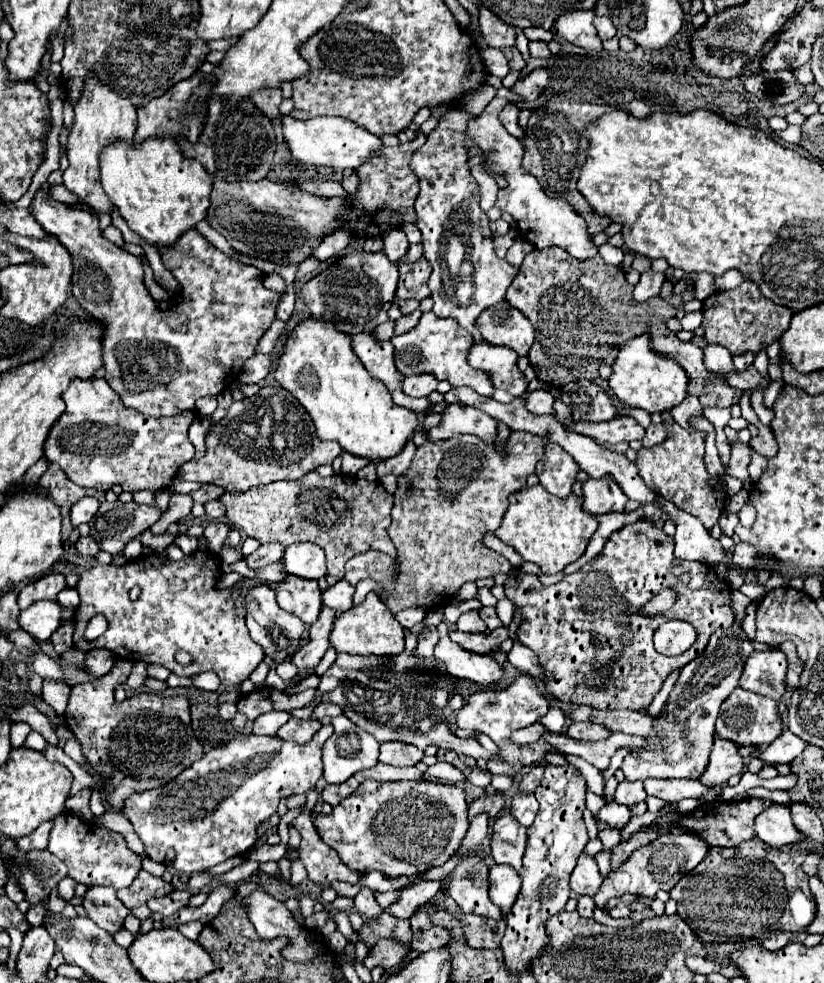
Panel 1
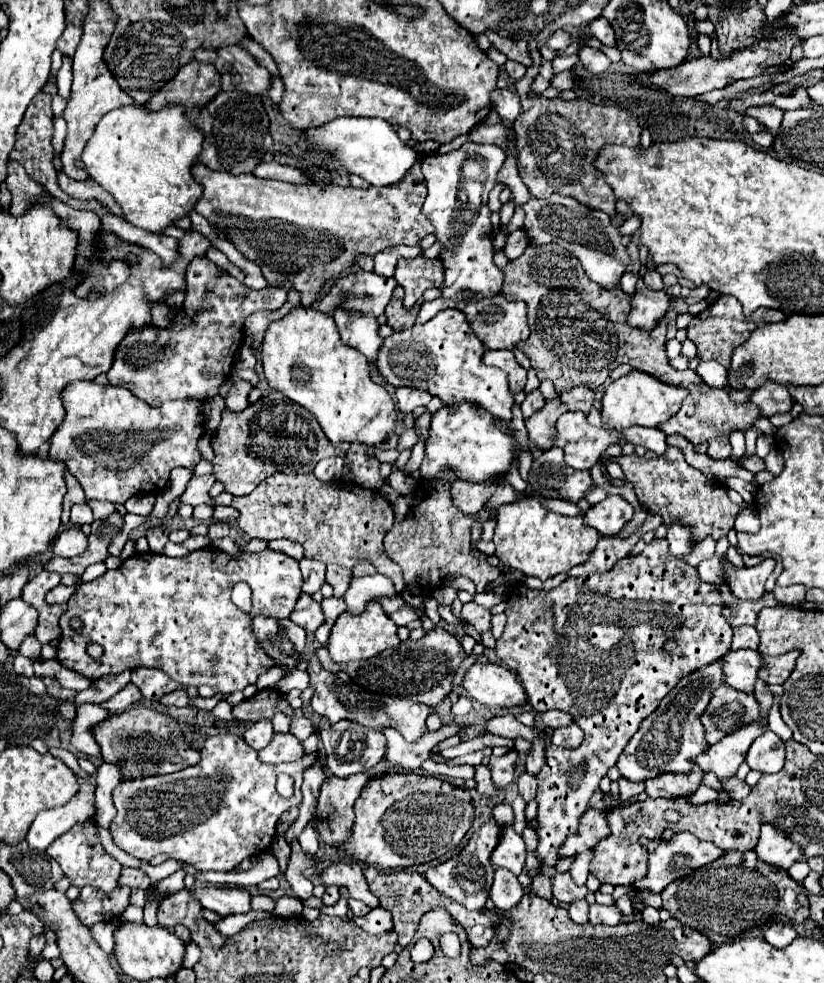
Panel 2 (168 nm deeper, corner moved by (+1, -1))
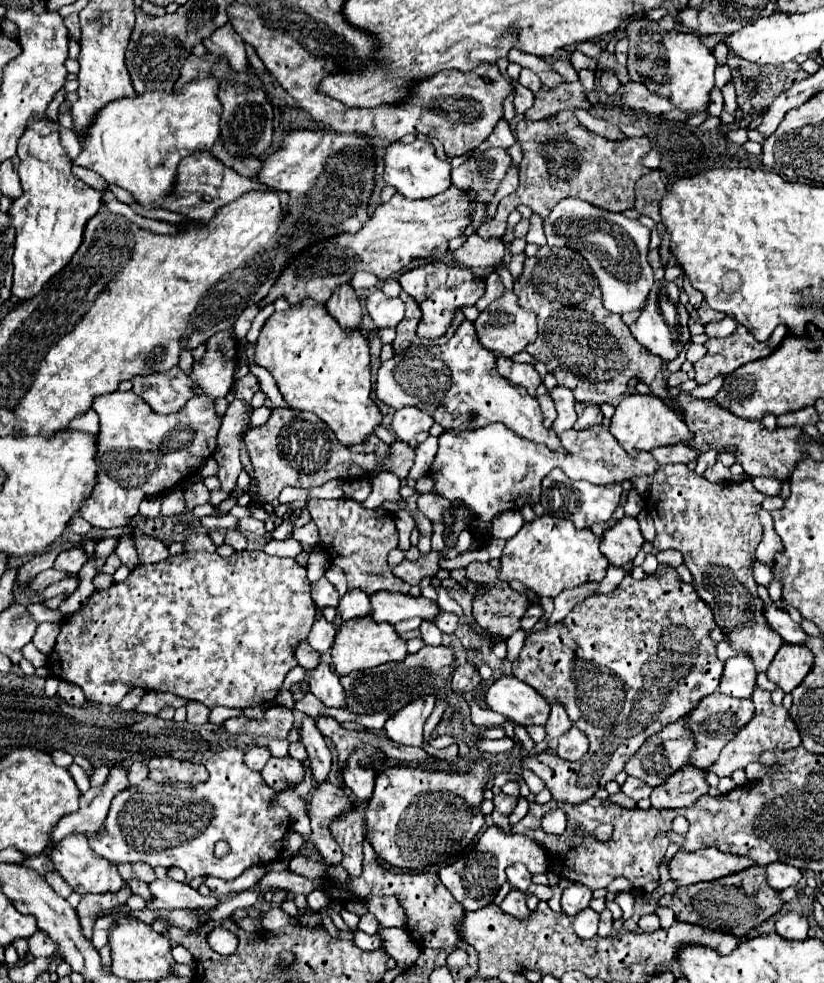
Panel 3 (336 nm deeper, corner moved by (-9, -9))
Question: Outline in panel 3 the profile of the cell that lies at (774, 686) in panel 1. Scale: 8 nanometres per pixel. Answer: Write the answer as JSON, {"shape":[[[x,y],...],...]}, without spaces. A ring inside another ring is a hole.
{"shape":[[[741,655],[741,657],[727,659],[719,691],[729,697],[751,699],[753,689],[757,687],[755,677],[757,677],[757,671],[755,671],[755,665],[749,657]]]}

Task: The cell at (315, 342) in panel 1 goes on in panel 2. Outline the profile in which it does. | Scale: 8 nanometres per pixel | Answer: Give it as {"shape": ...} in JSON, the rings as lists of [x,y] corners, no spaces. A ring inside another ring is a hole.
{"shape":[[[293,307],[285,317],[269,323],[261,345],[261,363],[269,387],[281,391],[285,397],[311,411],[333,445],[353,441],[365,445],[379,445],[397,427],[395,403],[391,401],[383,385],[371,381],[369,363],[363,353],[357,353],[357,349],[345,345],[339,339],[339,331],[335,327],[333,317],[321,313],[315,307]]]}

